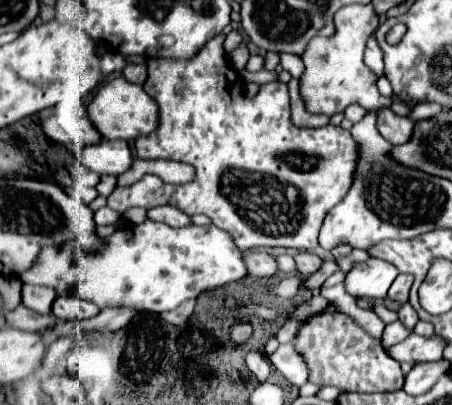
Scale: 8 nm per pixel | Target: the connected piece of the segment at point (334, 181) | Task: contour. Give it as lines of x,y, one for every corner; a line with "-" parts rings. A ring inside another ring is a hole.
225,35
207,41
191,59
153,57
147,61
149,77
145,91
159,107
159,125
153,133
135,139
135,151
141,159
171,159
189,163
195,169
195,179
185,185
167,185
157,175
147,174
135,183
135,205
133,191
129,187
117,187
107,197
107,205
118,213
132,207
151,209
171,204
187,215
207,215
213,225
231,233
233,243
239,251
253,247
297,247
315,249
319,247
317,235
327,211
337,205
351,187
355,169
357,145
349,131
341,127
321,129
299,129
289,117
289,91
285,83
273,81
259,87
259,93
251,99
243,95
239,73
229,67
223,57

